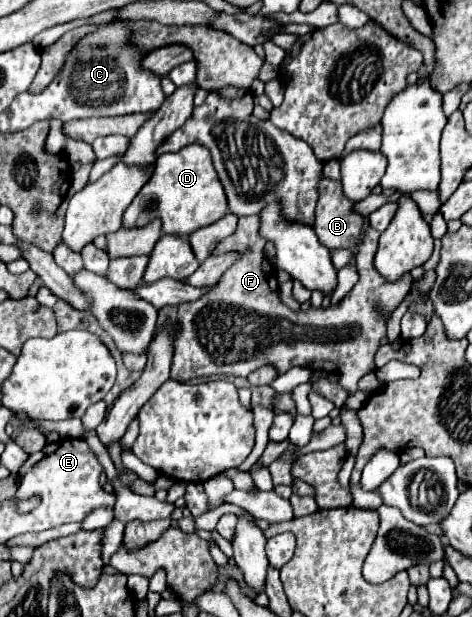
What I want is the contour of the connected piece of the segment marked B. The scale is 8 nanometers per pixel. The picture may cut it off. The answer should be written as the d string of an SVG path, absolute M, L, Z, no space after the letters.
M322 175L313 230L319 242L329 250L353 250L357 246L363 218L355 214L353 206L354 203L344 197L341 182L329 180Z

